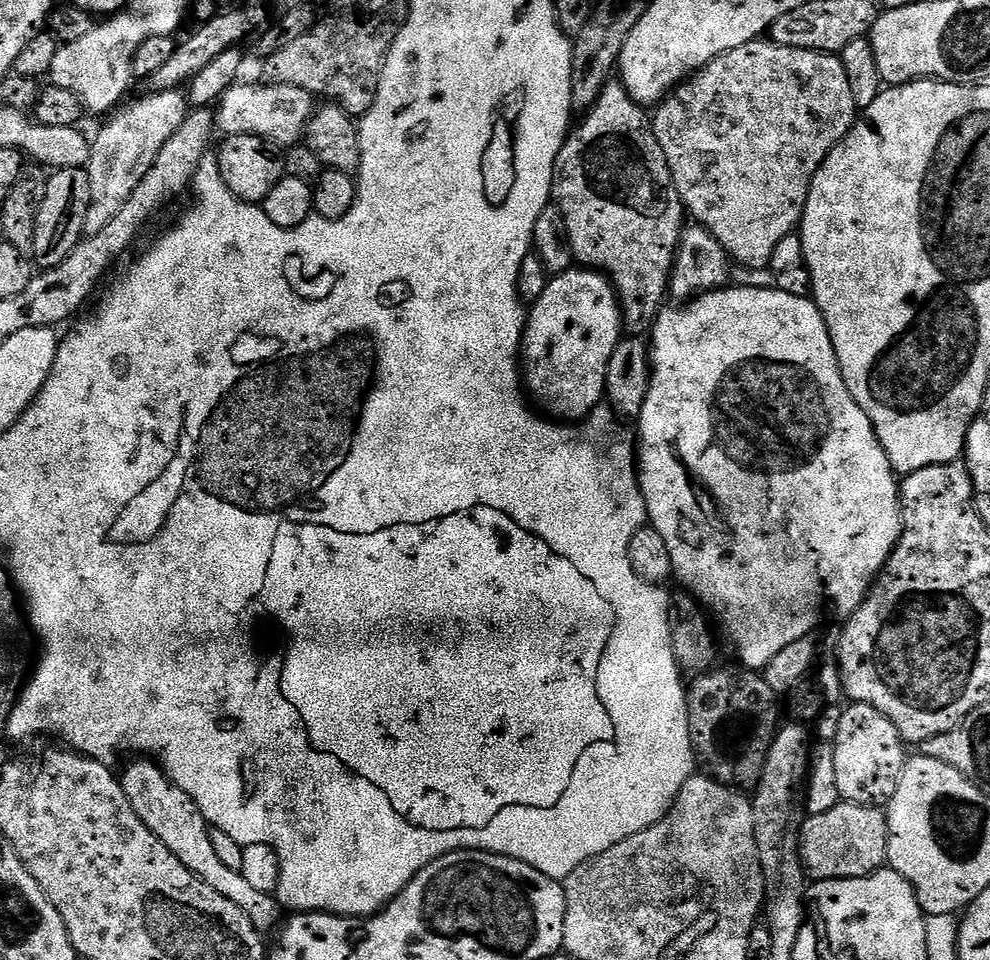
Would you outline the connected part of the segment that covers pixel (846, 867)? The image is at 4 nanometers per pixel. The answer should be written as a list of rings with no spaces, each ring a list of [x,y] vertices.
[[[841,802],[834,806],[834,810],[826,810],[826,814],[814,814],[803,821],[800,830],[800,858],[804,861],[805,873],[813,881],[817,880],[857,880],[863,876],[870,876],[873,872],[881,871],[888,864],[888,818],[885,809],[870,804],[849,804]]]

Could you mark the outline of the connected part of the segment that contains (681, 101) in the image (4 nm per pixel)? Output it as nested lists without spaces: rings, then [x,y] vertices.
[[[768,38],[751,40],[746,46],[738,46],[738,50],[730,50],[714,58],[695,76],[673,88],[660,101],[655,112],[651,117],[652,132],[662,146],[662,154],[666,154],[666,162],[670,166],[672,175],[672,185],[678,190],[685,213],[691,219],[693,216],[696,219],[693,221],[699,227],[705,228],[724,248],[727,256],[742,268],[768,267],[768,260],[774,254],[774,246],[778,246],[782,238],[793,235],[799,229],[800,219],[803,218],[806,210],[806,198],[814,182],[814,174],[818,174],[822,162],[826,162],[830,153],[844,141],[846,134],[858,119],[854,94],[850,91],[850,82],[846,78],[846,66],[842,66],[839,55],[782,46],[772,43]]]

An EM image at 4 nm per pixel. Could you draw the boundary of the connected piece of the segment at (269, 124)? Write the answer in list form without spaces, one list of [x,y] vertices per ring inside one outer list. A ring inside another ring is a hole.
[[[244,83],[233,84],[215,105],[217,129],[224,132],[225,137],[257,136],[263,140],[273,140],[284,150],[299,145],[305,139],[308,121],[314,111],[312,93],[289,84]]]

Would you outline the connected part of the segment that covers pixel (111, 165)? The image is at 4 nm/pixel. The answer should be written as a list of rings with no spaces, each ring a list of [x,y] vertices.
[[[149,91],[147,95],[133,104],[125,103],[111,117],[113,120],[97,134],[96,140],[94,136],[91,141],[92,149],[86,165],[90,178],[90,210],[86,210],[84,236],[98,234],[98,230],[103,230],[109,222],[118,218],[118,210],[126,206],[126,201],[130,199],[130,194],[134,194],[138,182],[146,178],[146,170],[154,166],[158,150],[162,150],[162,146],[170,142],[178,126],[182,126],[182,122],[188,117],[190,105],[183,91]]]

